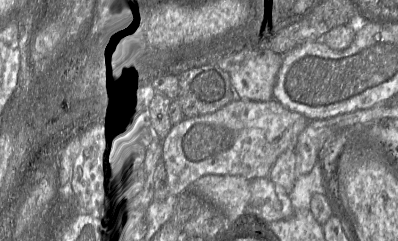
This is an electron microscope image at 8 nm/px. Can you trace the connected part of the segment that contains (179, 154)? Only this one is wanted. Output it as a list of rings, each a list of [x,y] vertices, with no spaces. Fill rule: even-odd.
[[[235,99],[214,113],[184,118],[172,126],[162,143],[169,194],[178,196],[186,193],[197,179],[209,174],[241,176],[248,180],[268,177],[277,158],[294,148],[298,136],[309,122],[303,115],[284,108],[274,99],[265,102]]]

